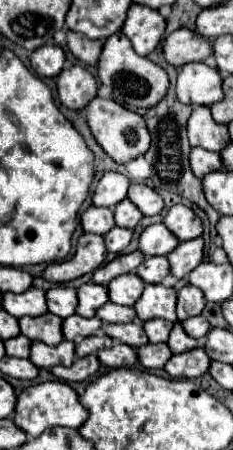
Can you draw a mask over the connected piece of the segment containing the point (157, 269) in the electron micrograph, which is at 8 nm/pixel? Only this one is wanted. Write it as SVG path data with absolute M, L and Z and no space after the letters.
M145 257L145 261L137 267L137 275L145 283L161 283L161 279L169 275L169 261L165 257Z

